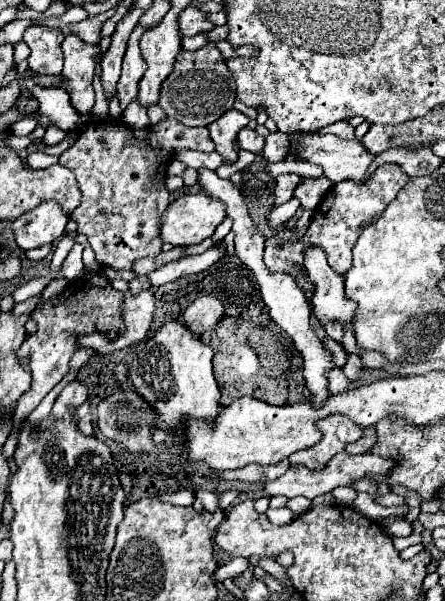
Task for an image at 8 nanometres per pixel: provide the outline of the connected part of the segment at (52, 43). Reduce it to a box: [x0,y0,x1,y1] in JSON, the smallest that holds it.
[23,26,63,74]

